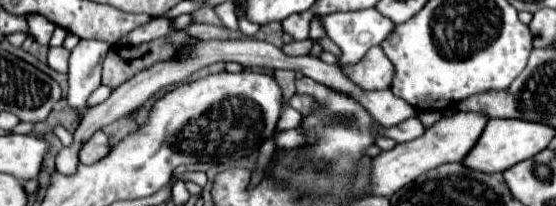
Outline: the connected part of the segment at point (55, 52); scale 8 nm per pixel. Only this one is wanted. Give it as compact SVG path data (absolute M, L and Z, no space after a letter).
M62 46L50 48L50 52L48 52L48 66L58 70L58 72L68 72L68 56L70 56L70 52L66 48L62 48Z

